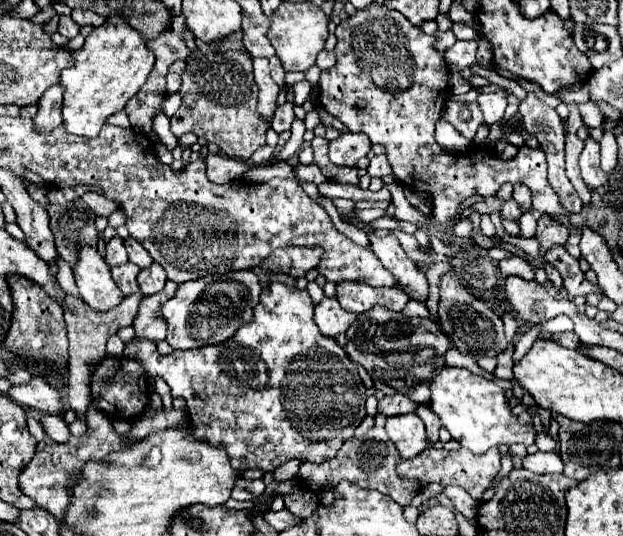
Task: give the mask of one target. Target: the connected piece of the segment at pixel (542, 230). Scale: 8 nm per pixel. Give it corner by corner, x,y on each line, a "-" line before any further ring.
540,218
536,228
536,238
540,240
540,254
544,256
544,242
566,242
568,230
552,218

